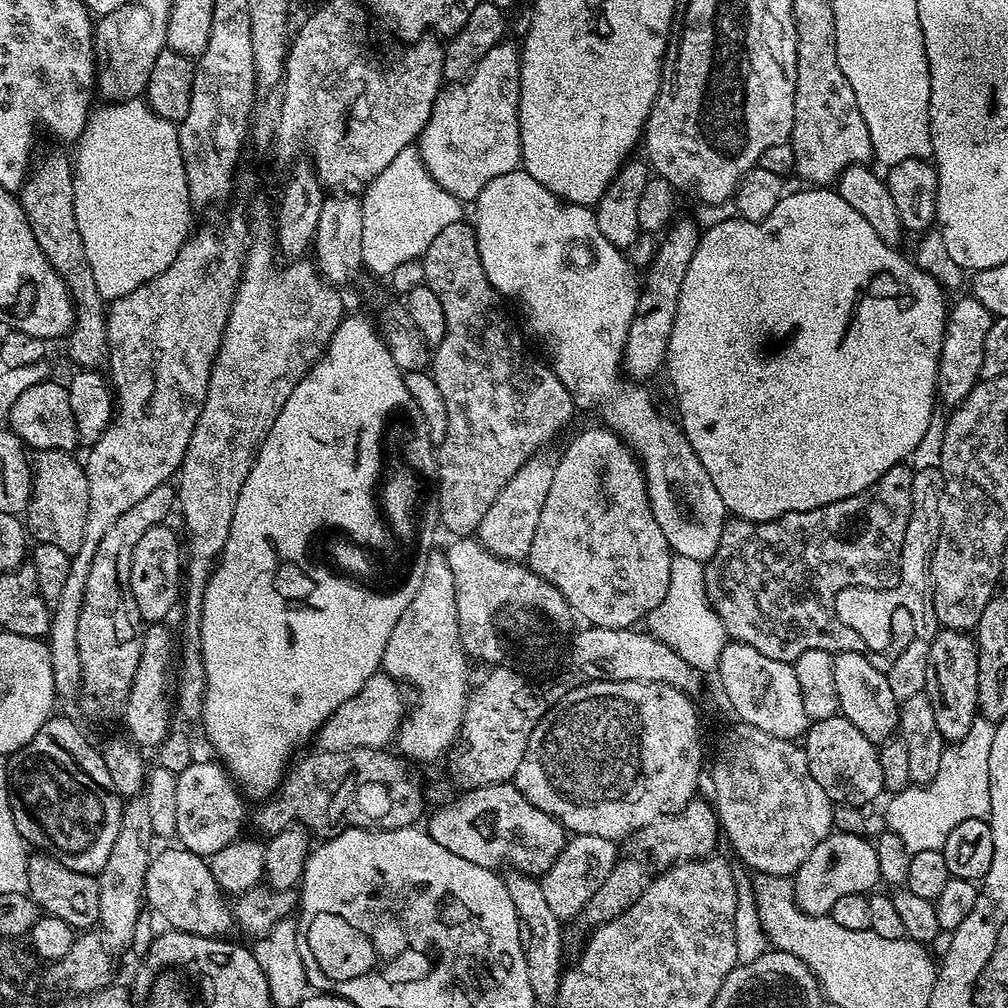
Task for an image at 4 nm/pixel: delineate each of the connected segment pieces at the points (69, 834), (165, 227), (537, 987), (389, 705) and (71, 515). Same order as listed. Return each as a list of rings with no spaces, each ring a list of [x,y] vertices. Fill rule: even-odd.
[[[53,718],[44,723],[42,730],[38,730],[38,734],[34,734],[26,746],[7,757],[8,790],[21,833],[28,834],[31,828],[40,828],[41,834],[57,848],[55,851],[62,857],[64,865],[87,876],[99,874],[106,866],[118,836],[122,809],[122,797],[111,781],[101,753],[99,747],[96,749],[84,737],[83,730],[74,721]]]
[[[140,98],[123,102],[112,102],[104,107],[108,108],[98,109],[99,107],[97,107],[91,113],[88,125],[84,128],[83,134],[81,134],[78,143],[75,145],[75,148],[77,148],[76,160],[74,156],[74,179],[72,185],[74,186],[74,214],[78,222],[78,234],[82,234],[82,246],[86,250],[86,262],[90,262],[90,270],[94,273],[94,286],[98,286],[98,294],[102,294],[105,301],[111,302],[130,294],[130,290],[150,282],[150,278],[162,274],[162,270],[166,270],[166,266],[170,266],[174,262],[174,258],[180,252],[180,247],[190,235],[188,223],[192,220],[194,209],[192,201],[188,199],[188,179],[184,169],[184,159],[180,149],[180,134],[177,125],[173,121],[154,114],[147,103]]]
[[[527,874],[503,877],[506,890],[510,894],[510,902],[514,902],[514,910],[520,915],[521,925],[526,929],[526,955],[528,957],[528,973],[530,974],[530,990],[534,990],[537,1001],[541,1005],[551,1005],[560,992],[562,967],[560,954],[564,950],[560,942],[562,922],[551,912],[546,898],[542,895],[539,879]]]
[[[377,674],[364,685],[364,691],[350,698],[330,716],[314,737],[314,744],[322,752],[346,752],[350,746],[382,747],[397,735],[402,720],[384,720],[384,716],[401,716],[406,712],[400,705],[397,685]]]
[[[67,452],[35,453],[32,499],[26,509],[26,528],[31,539],[33,536],[33,541],[58,546],[70,557],[82,546],[88,517],[88,474],[85,465],[76,458]]]

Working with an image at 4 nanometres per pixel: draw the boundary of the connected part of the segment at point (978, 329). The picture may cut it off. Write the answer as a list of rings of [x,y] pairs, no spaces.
[[[967,294],[946,312],[944,344],[940,347],[940,367],[938,369],[938,400],[945,409],[951,410],[961,404],[970,390],[981,379],[984,371],[984,343],[986,334],[994,319],[990,310],[976,300],[975,295]]]

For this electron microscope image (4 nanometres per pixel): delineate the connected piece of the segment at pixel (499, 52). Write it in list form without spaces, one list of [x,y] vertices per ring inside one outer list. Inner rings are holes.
[[[501,42],[495,44],[490,51],[488,51],[482,59],[472,69],[470,75],[459,81],[452,82],[447,85],[441,91],[440,95],[436,97],[434,106],[432,107],[432,113],[430,118],[426,122],[426,126],[420,132],[418,137],[418,151],[422,162],[424,163],[424,169],[432,175],[438,182],[438,186],[442,186],[450,195],[455,196],[457,200],[461,202],[475,201],[476,195],[478,195],[483,188],[494,178],[498,178],[502,174],[507,172],[517,171],[518,165],[521,163],[520,158],[520,65],[521,65],[521,49],[516,48],[509,42]]]

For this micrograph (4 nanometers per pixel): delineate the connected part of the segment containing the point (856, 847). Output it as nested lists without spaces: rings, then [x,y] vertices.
[[[832,832],[822,840],[810,852],[810,857],[799,867],[799,870],[793,875],[793,900],[796,905],[810,916],[825,916],[831,913],[831,910],[843,894],[858,892],[861,894],[871,891],[875,883],[879,883],[880,871],[878,870],[877,854],[875,845],[865,837],[848,835],[845,832]]]

